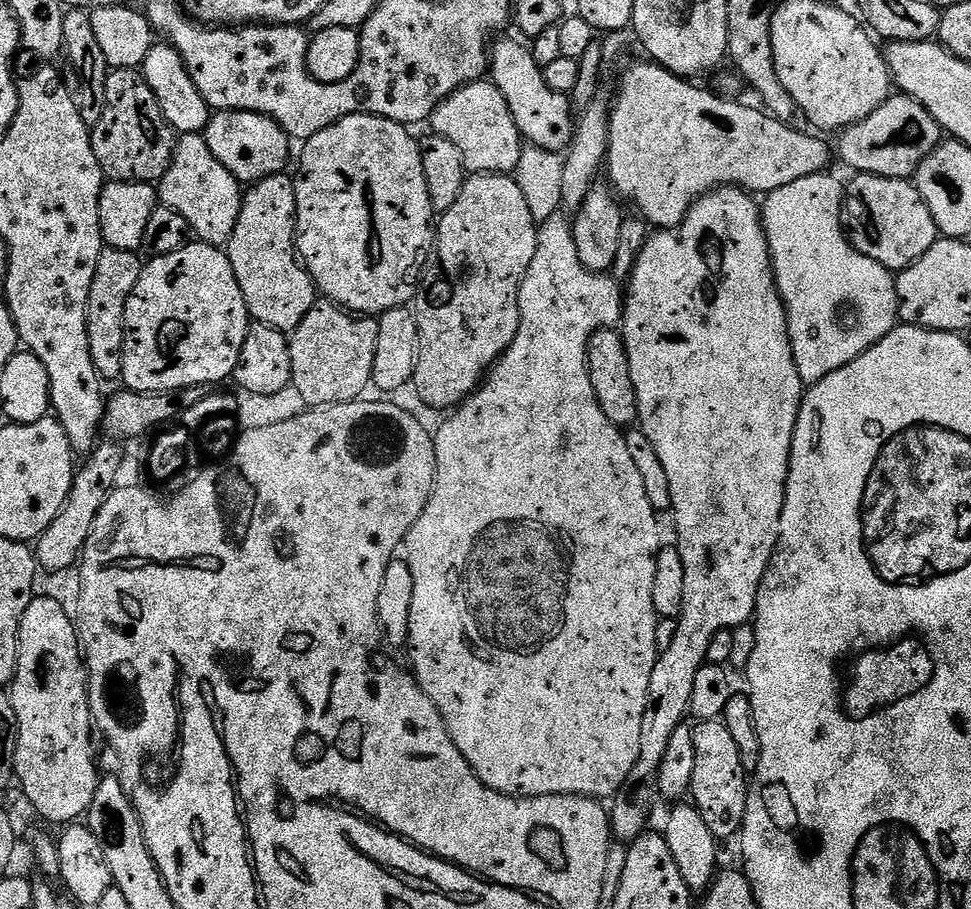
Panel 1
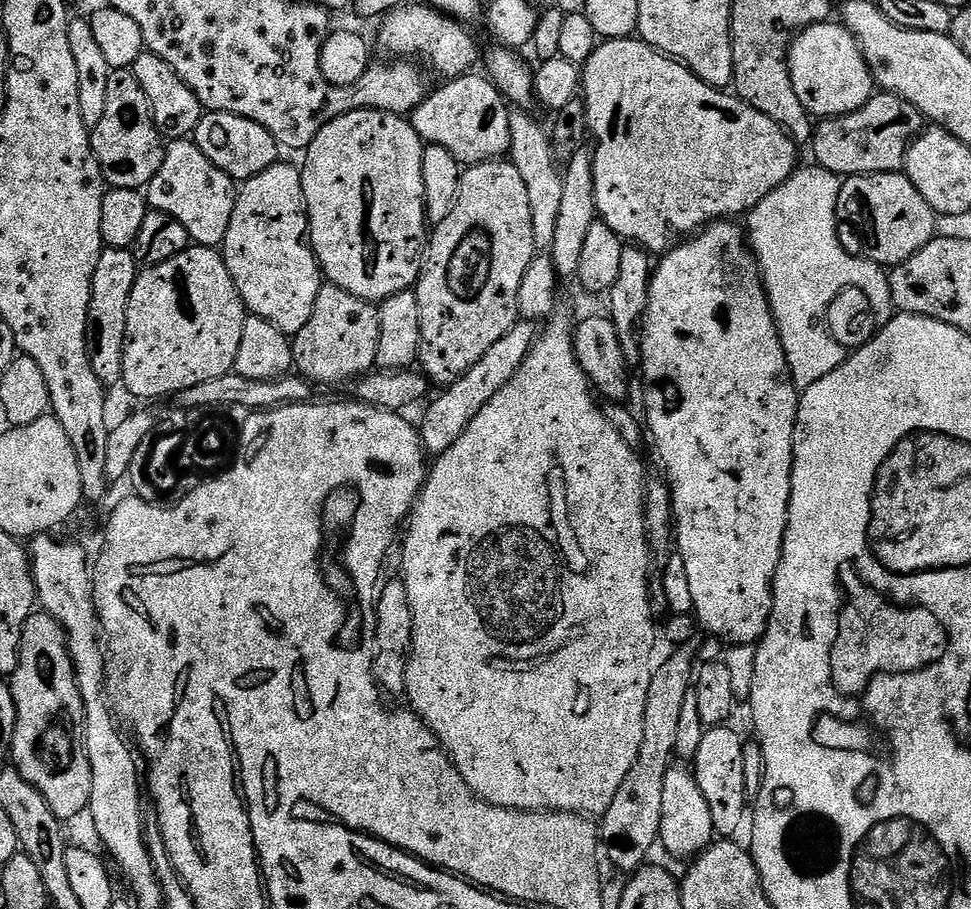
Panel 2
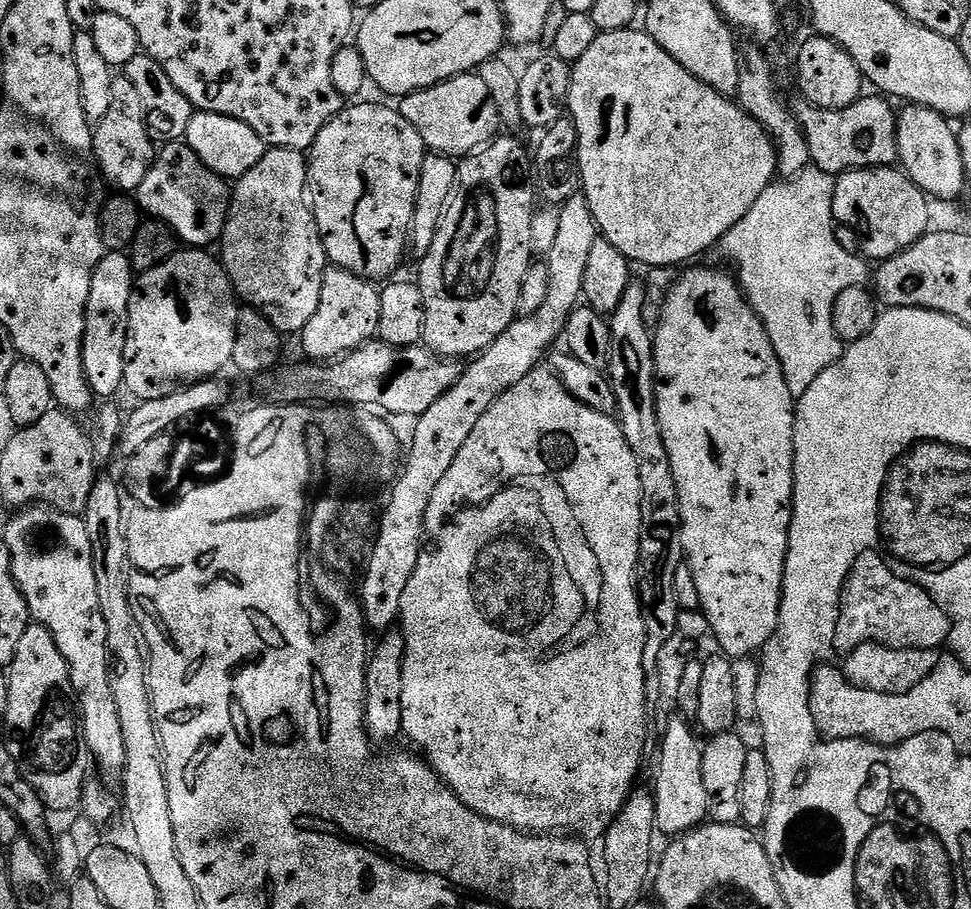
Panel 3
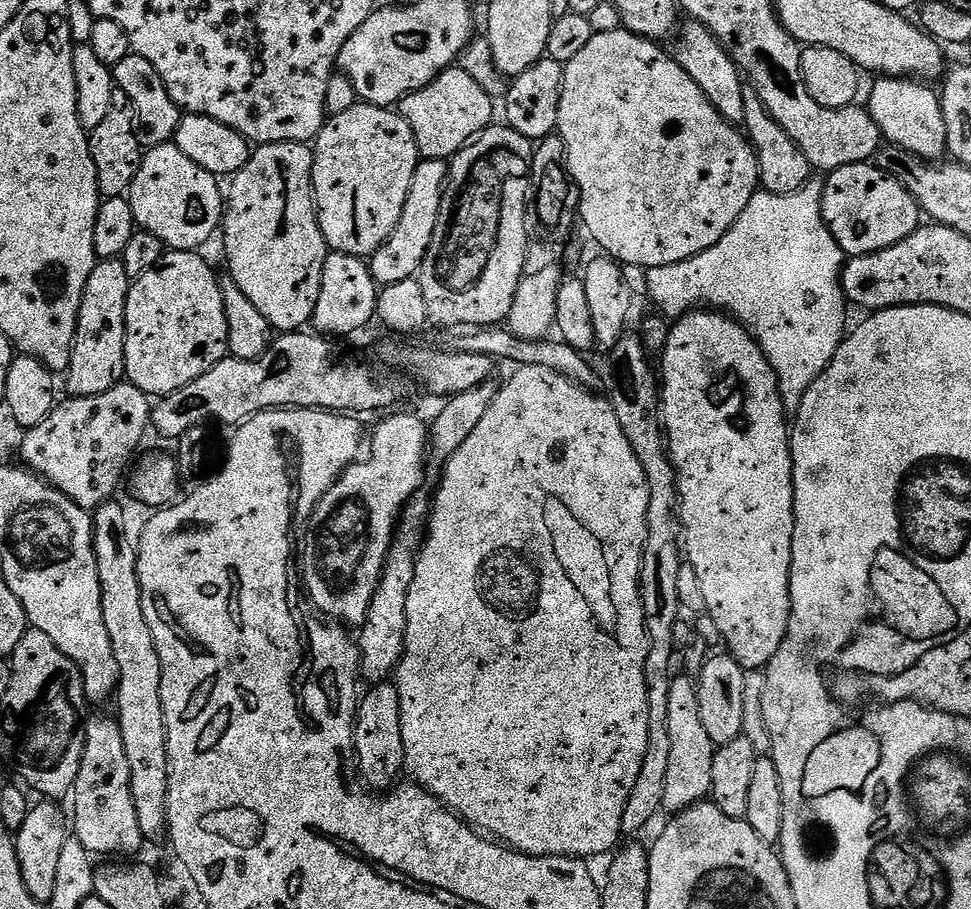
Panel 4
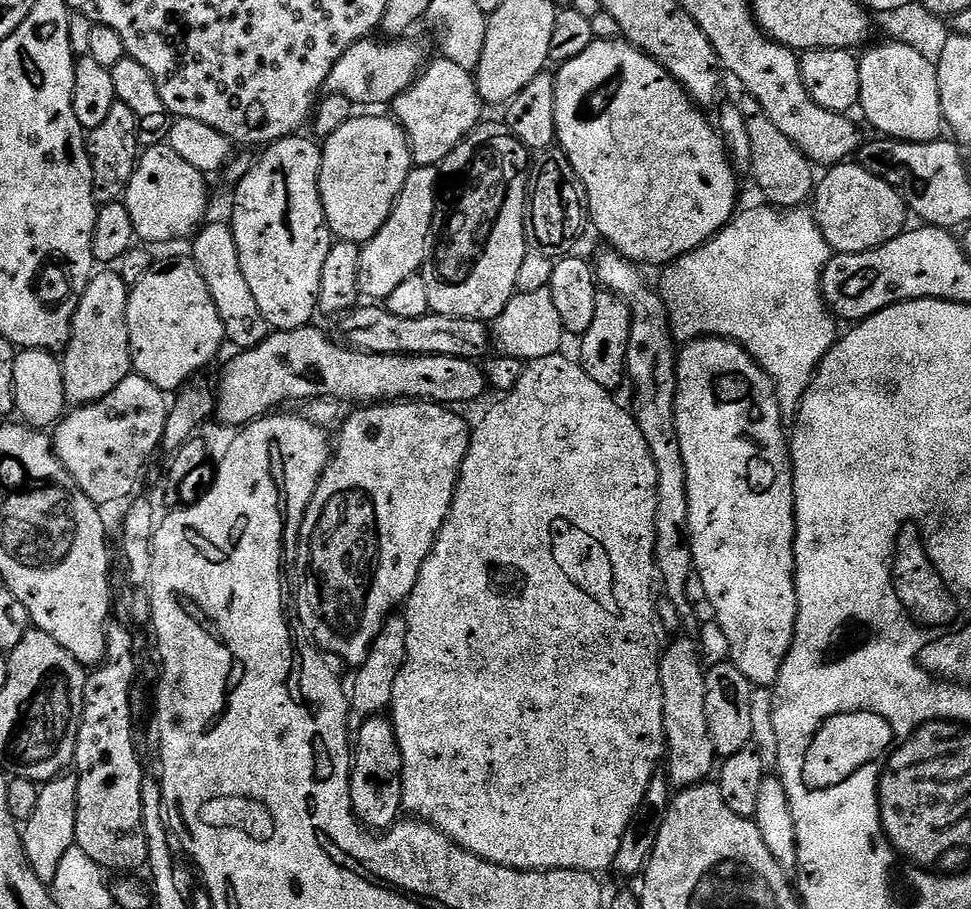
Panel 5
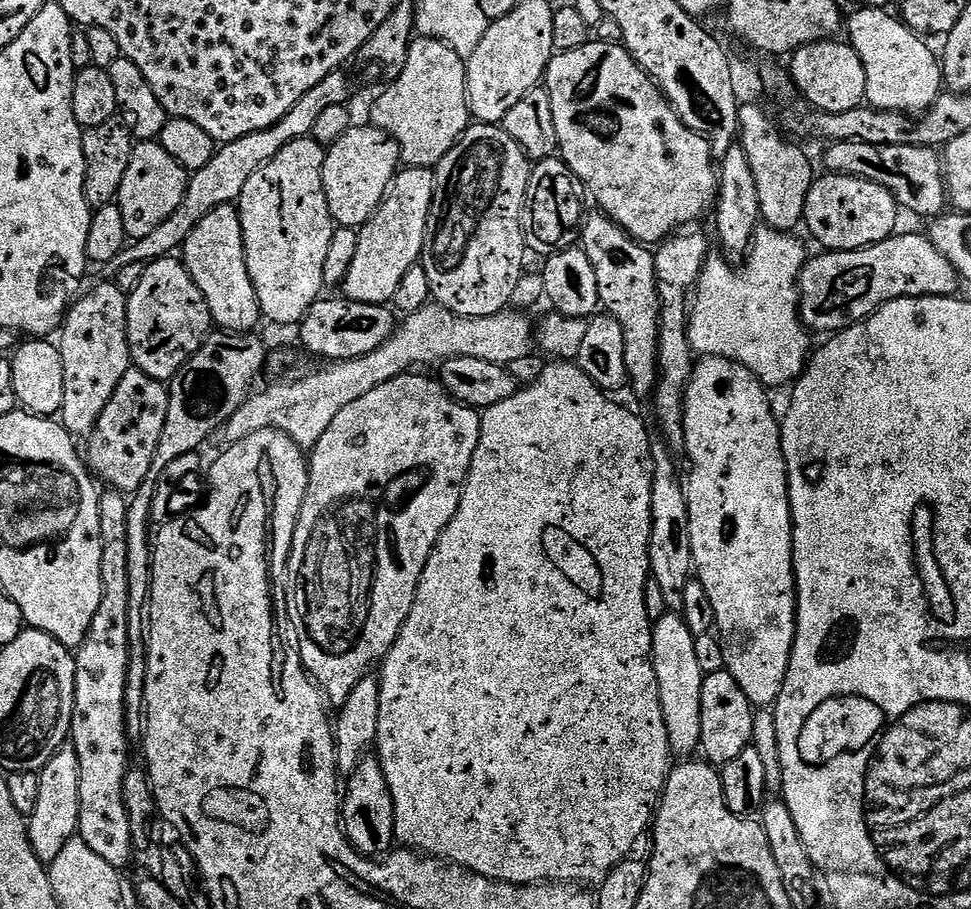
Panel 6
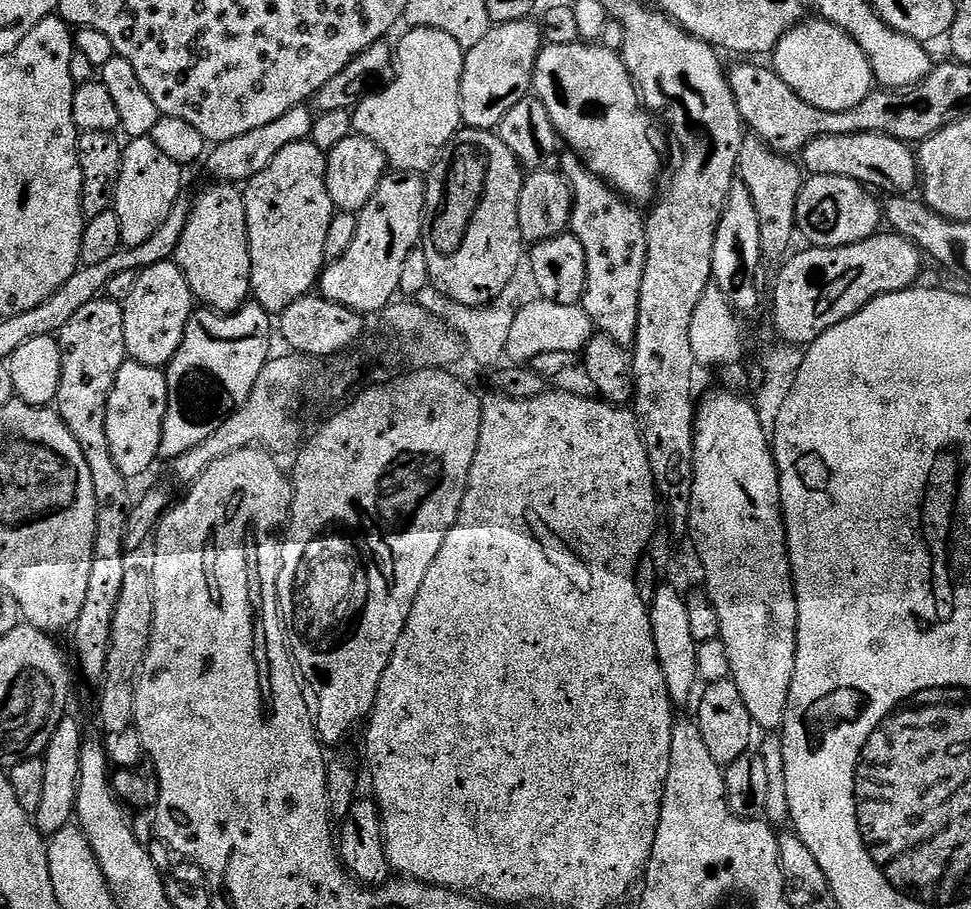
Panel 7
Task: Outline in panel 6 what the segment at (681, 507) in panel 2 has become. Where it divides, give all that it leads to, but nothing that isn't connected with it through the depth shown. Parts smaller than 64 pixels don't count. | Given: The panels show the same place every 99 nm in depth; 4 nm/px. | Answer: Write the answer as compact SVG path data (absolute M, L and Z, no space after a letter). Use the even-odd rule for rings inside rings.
M721 356L697 359L690 382L684 389L683 445L688 448L688 460L692 463L692 473L686 477L692 563L702 586L706 586L706 594L710 594L710 602L714 606L715 631L719 635L720 645L724 651L724 668L736 679L738 686L742 686L742 694L746 694L748 701L760 710L775 705L782 694L792 657L792 647L796 641L796 567L792 561L792 507L788 493L788 467L786 458L782 454L778 416L772 413L772 404L768 401L767 395L769 396L769 393L759 378L750 370L746 370L746 366L742 366L737 360L727 360Z

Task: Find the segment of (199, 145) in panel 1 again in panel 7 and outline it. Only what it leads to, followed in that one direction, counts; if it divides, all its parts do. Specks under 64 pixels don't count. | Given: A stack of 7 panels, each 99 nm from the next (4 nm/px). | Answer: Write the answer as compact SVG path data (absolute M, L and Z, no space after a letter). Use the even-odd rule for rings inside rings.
M132 138L123 145L124 157L120 167L120 177L116 183L114 211L118 226L122 226L121 245L137 248L166 222L170 210L181 199L180 187L184 184L181 165L175 164L150 138Z

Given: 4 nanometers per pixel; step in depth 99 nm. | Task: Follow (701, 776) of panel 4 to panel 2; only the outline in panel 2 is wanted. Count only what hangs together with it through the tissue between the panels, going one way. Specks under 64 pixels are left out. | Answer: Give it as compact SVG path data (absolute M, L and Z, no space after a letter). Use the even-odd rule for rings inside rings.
M673 763L666 770L666 782L662 782L662 822L659 847L665 848L676 860L691 861L713 843L717 835L714 818L710 818L710 805L702 790L698 790L695 771L683 763Z

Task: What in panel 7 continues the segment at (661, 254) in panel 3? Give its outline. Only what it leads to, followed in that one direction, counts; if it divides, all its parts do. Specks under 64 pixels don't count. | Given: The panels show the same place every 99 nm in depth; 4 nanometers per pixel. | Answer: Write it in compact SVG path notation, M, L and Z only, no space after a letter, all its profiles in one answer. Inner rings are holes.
M577 42L566 46L548 44L541 47L538 54L532 86L546 110L550 110L557 137L572 147L569 149L589 172L593 172L633 205L648 206L655 201L658 195L656 179L660 176L660 156L652 145L649 113L642 107L640 94L632 83L621 53L606 50L596 42Z

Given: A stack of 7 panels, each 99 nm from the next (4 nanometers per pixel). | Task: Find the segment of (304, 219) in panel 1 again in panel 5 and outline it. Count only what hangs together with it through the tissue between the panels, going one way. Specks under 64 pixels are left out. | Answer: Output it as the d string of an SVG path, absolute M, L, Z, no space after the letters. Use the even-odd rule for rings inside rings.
M353 115L346 126L334 130L323 141L320 153L320 201L324 207L324 217L328 228L336 240L354 242L361 246L368 243L382 230L386 218L390 218L392 207L398 194L413 170L412 151L408 145L408 135L395 119L384 116Z

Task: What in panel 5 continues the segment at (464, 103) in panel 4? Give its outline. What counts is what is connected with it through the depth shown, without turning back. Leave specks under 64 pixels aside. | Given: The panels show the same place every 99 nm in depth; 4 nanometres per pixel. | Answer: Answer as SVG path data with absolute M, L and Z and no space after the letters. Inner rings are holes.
M437 58L431 64L432 61L390 105L391 111L396 111L396 123L408 135L413 165L421 168L439 166L450 154L450 150L460 145L482 120L482 101L473 73L443 58Z

